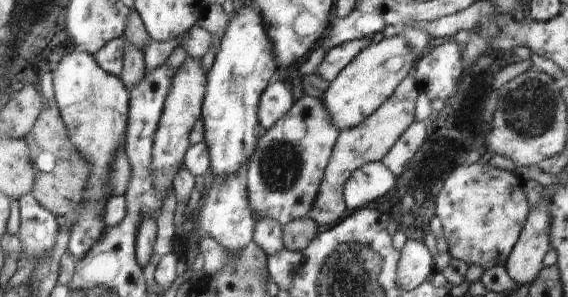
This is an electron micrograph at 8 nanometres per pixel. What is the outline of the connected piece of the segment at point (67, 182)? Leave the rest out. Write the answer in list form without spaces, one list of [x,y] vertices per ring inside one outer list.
[[[57,106],[43,108],[33,125],[32,131],[25,137],[25,140],[28,141],[29,146],[41,147],[43,151],[48,150],[57,158],[57,162],[50,172],[38,174],[31,194],[41,206],[44,206],[44,209],[51,210],[56,217],[59,215],[67,216],[82,201],[82,191],[91,179],[91,165],[86,161],[83,154],[75,148]]]

